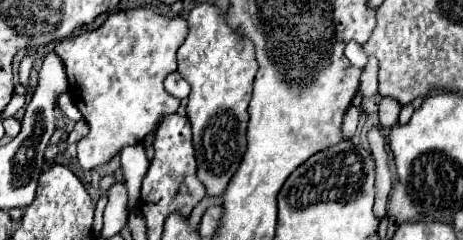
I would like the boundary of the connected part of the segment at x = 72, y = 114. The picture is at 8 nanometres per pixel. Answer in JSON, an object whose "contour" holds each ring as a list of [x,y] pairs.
{"contour":[[[65,91],[65,93],[61,93],[61,95],[57,97],[57,107],[59,107],[59,109],[63,111],[63,115],[69,117],[71,121],[81,121],[81,119],[83,119],[83,115],[81,115],[79,109],[75,107],[73,97],[69,95],[69,91]]]}

